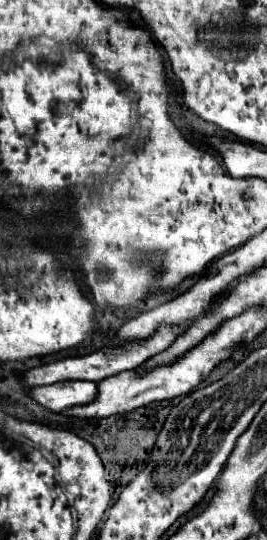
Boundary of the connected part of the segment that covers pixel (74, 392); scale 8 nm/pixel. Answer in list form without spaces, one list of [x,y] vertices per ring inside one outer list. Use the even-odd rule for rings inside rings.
[[[57,382],[53,386],[31,388],[27,396],[47,410],[61,412],[65,408],[93,400],[93,392],[97,392],[95,382]]]

